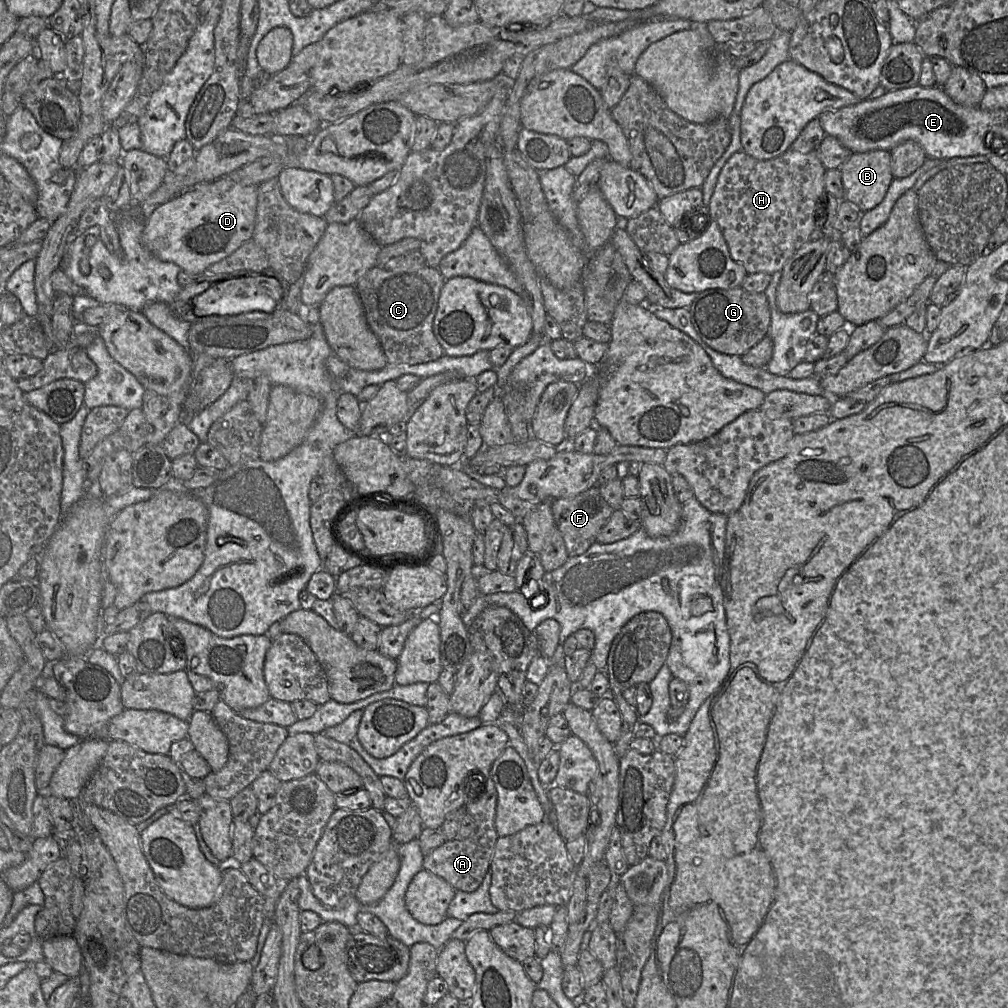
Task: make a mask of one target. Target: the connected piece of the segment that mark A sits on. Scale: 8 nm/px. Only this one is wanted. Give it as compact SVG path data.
M481 772L480 775L484 778L484 786L478 788L478 792L473 795L481 794L469 800L465 806L467 813L473 817L476 823L476 832L465 839L456 838L445 841L441 846L424 856L423 860L423 869L443 878L455 890L468 893L475 891L481 885L490 869L494 849L499 837L495 827L497 790L491 775L484 775Z

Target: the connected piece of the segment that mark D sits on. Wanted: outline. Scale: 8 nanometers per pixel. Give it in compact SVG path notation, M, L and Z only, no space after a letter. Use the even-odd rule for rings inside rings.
M228 176L197 184L149 212L145 219L142 242L161 261L175 263L182 271L196 277L252 238L256 221L257 197L258 185L242 185Z

